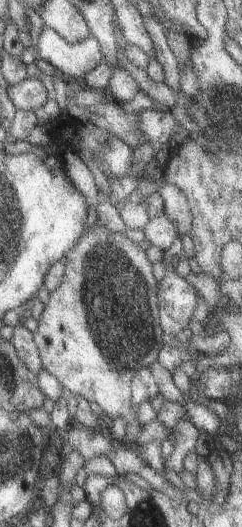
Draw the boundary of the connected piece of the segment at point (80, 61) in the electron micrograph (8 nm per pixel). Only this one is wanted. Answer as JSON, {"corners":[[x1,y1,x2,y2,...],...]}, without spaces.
{"corners":[[49,26,39,36,36,52,38,58,49,61,58,72,71,75,81,83,106,58,103,45,95,36,74,44]]}

